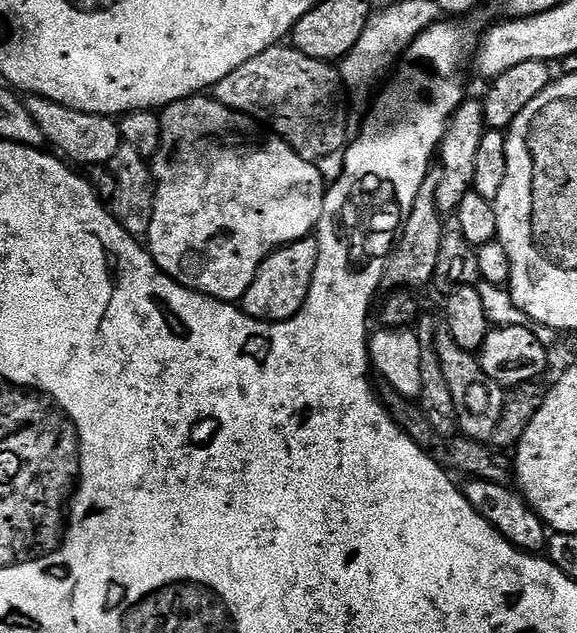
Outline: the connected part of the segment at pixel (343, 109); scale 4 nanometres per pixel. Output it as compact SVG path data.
M278 45L251 57L251 61L216 83L211 95L227 109L256 121L285 140L292 151L309 163L341 151L350 138L349 103L340 70L332 62L299 53L292 45Z

